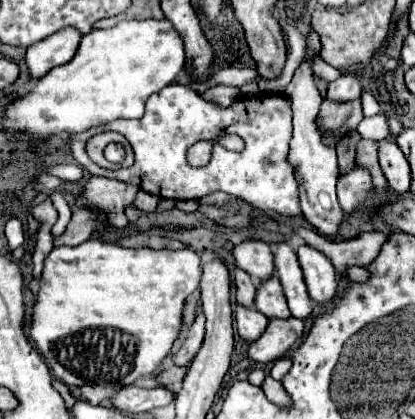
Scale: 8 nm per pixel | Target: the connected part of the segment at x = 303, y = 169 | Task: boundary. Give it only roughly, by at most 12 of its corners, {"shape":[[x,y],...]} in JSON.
{"shape":[[309,62],[285,94],[293,106],[289,162],[303,216],[335,236],[335,148],[315,128],[323,98]]}

